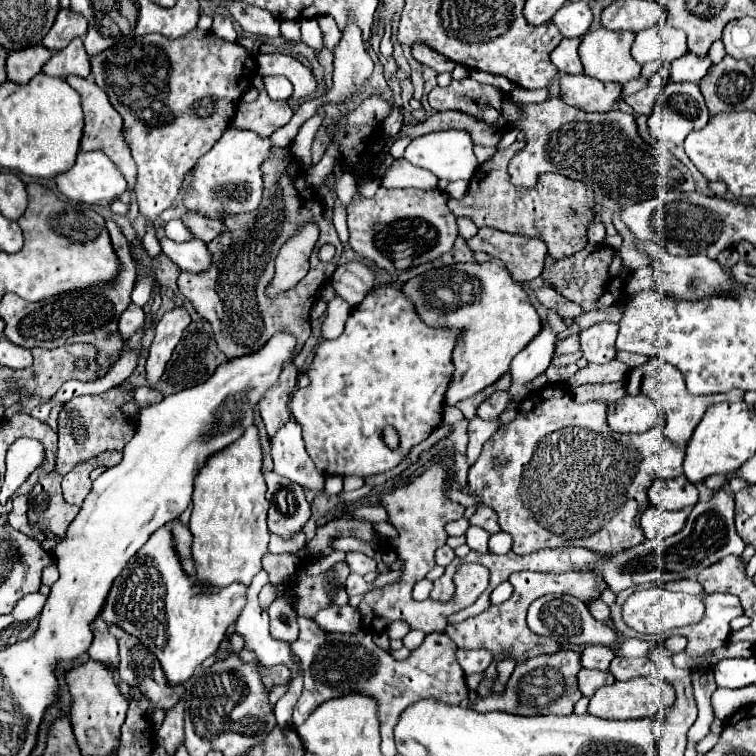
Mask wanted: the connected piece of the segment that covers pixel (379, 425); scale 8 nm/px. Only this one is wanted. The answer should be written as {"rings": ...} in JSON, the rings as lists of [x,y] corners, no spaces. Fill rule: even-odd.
{"rings":[[[378,287],[378,289],[372,289],[364,301],[360,305],[356,305],[346,321],[346,327],[344,327],[344,333],[334,339],[334,341],[322,341],[318,351],[316,351],[316,357],[314,361],[310,363],[310,367],[306,369],[306,375],[310,377],[310,385],[304,387],[304,389],[298,389],[292,399],[290,399],[290,411],[294,415],[294,419],[302,425],[302,433],[304,433],[304,441],[306,441],[306,451],[310,455],[310,459],[316,463],[318,471],[326,473],[326,475],[358,475],[358,477],[368,477],[368,475],[376,475],[376,473],[382,473],[382,471],[388,471],[392,467],[396,467],[404,457],[406,453],[410,451],[412,445],[418,445],[422,443],[430,431],[438,425],[440,417],[442,417],[442,401],[444,401],[444,391],[450,383],[450,377],[452,377],[452,349],[454,349],[454,343],[456,343],[456,337],[458,333],[456,331],[442,331],[442,329],[432,329],[432,327],[426,327],[420,317],[416,315],[414,311],[414,305],[400,293],[400,289],[394,289],[394,287]],[[386,425],[392,425],[398,435],[400,435],[400,453],[394,453],[392,449],[388,449],[382,441],[382,429]]]}

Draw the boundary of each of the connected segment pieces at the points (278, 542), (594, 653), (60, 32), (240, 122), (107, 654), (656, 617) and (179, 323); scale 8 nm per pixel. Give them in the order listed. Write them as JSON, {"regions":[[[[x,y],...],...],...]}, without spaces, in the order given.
{"regions":[[[[298,533],[298,537],[296,539],[292,539],[292,541],[286,541],[286,539],[282,539],[282,537],[278,537],[278,535],[272,535],[270,537],[270,545],[268,545],[268,551],[270,553],[294,553],[298,547],[304,547],[306,543],[306,535],[304,533]]],[[[588,645],[582,651],[582,667],[584,669],[600,669],[600,671],[608,671],[608,665],[612,661],[614,653],[610,647],[602,647],[602,645]]],[[[70,7],[66,9],[60,9],[54,25],[52,25],[52,31],[44,37],[44,45],[50,49],[50,51],[58,51],[58,49],[64,49],[74,37],[82,37],[86,33],[86,17],[84,15],[78,15],[76,11],[70,11]]],[[[256,79],[252,85],[258,89],[260,95],[254,103],[244,103],[244,101],[238,103],[232,127],[248,129],[254,131],[256,135],[270,137],[276,129],[284,127],[290,121],[292,109],[288,107],[286,101],[272,101],[266,95],[262,79]]],[[[96,619],[94,623],[90,623],[90,627],[94,631],[94,639],[88,649],[90,659],[104,661],[118,667],[118,641],[110,635],[108,625],[102,619]]],[[[660,585],[656,586],[636,591],[626,599],[622,607],[622,619],[628,627],[644,635],[656,635],[666,629],[676,629],[702,621],[702,615],[706,613],[706,605],[702,603],[702,597],[690,595],[690,599],[679,599],[679,592],[669,591]]],[[[176,307],[164,313],[164,317],[158,321],[156,337],[154,337],[154,343],[150,347],[148,361],[146,361],[146,381],[152,387],[158,385],[158,379],[162,377],[164,367],[170,361],[170,355],[174,347],[180,343],[182,333],[188,325],[190,325],[190,315],[182,307]]]]}

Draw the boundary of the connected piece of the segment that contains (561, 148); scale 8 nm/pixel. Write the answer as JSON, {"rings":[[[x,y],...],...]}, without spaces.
{"rings":[[[472,77],[452,81],[448,87],[434,87],[428,95],[428,103],[436,111],[454,109],[468,113],[500,133],[520,129],[526,137],[526,147],[513,157],[508,171],[511,182],[522,187],[534,187],[538,175],[550,171],[568,175],[568,179],[574,181],[584,181],[594,193],[612,197],[620,205],[650,199],[656,195],[658,187],[668,191],[696,191],[692,173],[672,155],[656,161],[654,149],[640,139],[634,117],[620,109],[608,113],[584,113],[570,107],[560,97],[538,105],[516,103],[498,87],[482,85]]]}

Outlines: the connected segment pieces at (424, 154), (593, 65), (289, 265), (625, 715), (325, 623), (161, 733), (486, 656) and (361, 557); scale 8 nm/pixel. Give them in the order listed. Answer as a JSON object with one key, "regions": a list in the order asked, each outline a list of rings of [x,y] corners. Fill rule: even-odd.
{"regions":[[[[438,131],[438,133],[428,133],[422,137],[412,139],[412,143],[406,147],[404,159],[410,161],[416,167],[428,169],[434,173],[438,179],[448,179],[448,181],[458,181],[458,179],[470,179],[474,171],[478,169],[476,155],[472,151],[472,139],[466,131]]],[[[600,27],[582,37],[580,59],[584,73],[598,81],[628,83],[640,75],[640,65],[632,59],[630,47],[634,43],[634,33],[630,31],[610,31]]],[[[304,223],[298,231],[282,245],[276,257],[276,273],[270,281],[266,295],[278,297],[292,289],[308,271],[308,257],[316,245],[316,225]]],[[[638,677],[630,681],[616,681],[612,685],[604,685],[596,689],[590,699],[588,713],[602,719],[644,719],[654,717],[658,711],[668,709],[674,703],[674,689],[670,683],[654,679],[654,677]]],[[[330,605],[314,617],[314,621],[324,629],[324,631],[338,631],[338,633],[358,633],[360,631],[360,613],[358,609],[344,605]]],[[[180,699],[170,711],[166,711],[164,723],[156,731],[158,733],[158,743],[172,755],[174,749],[180,743],[184,743],[184,733],[182,731],[184,731],[184,703]]],[[[458,649],[456,657],[458,657],[458,663],[460,663],[460,667],[464,669],[466,675],[484,673],[484,669],[492,663],[492,655],[488,651],[484,651],[484,649],[476,649],[476,651]]],[[[350,551],[346,553],[346,563],[350,567],[352,573],[358,573],[358,575],[366,575],[370,571],[376,571],[376,561],[360,551]]]]}

